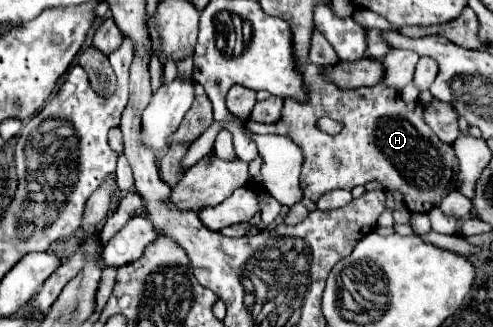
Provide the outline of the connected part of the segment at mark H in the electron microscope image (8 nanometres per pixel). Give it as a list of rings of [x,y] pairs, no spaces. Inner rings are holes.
[[[308,64],[303,72],[304,89],[308,91],[308,102],[299,102],[292,98],[284,100],[284,114],[280,122],[274,124],[260,124],[248,120],[248,128],[256,134],[284,134],[290,136],[298,146],[304,150],[304,166],[300,176],[300,186],[304,190],[304,198],[316,202],[322,194],[344,188],[352,190],[354,186],[365,185],[366,182],[380,182],[388,190],[396,190],[404,196],[406,206],[410,212],[430,212],[440,204],[440,200],[456,188],[458,182],[458,158],[452,146],[440,142],[430,126],[422,118],[422,106],[404,104],[398,90],[388,88],[384,84],[356,88],[356,90],[340,90],[328,78],[322,78],[320,68]],[[322,116],[332,116],[334,120],[342,122],[344,128],[340,134],[328,136],[320,134],[316,128],[316,120]]]

